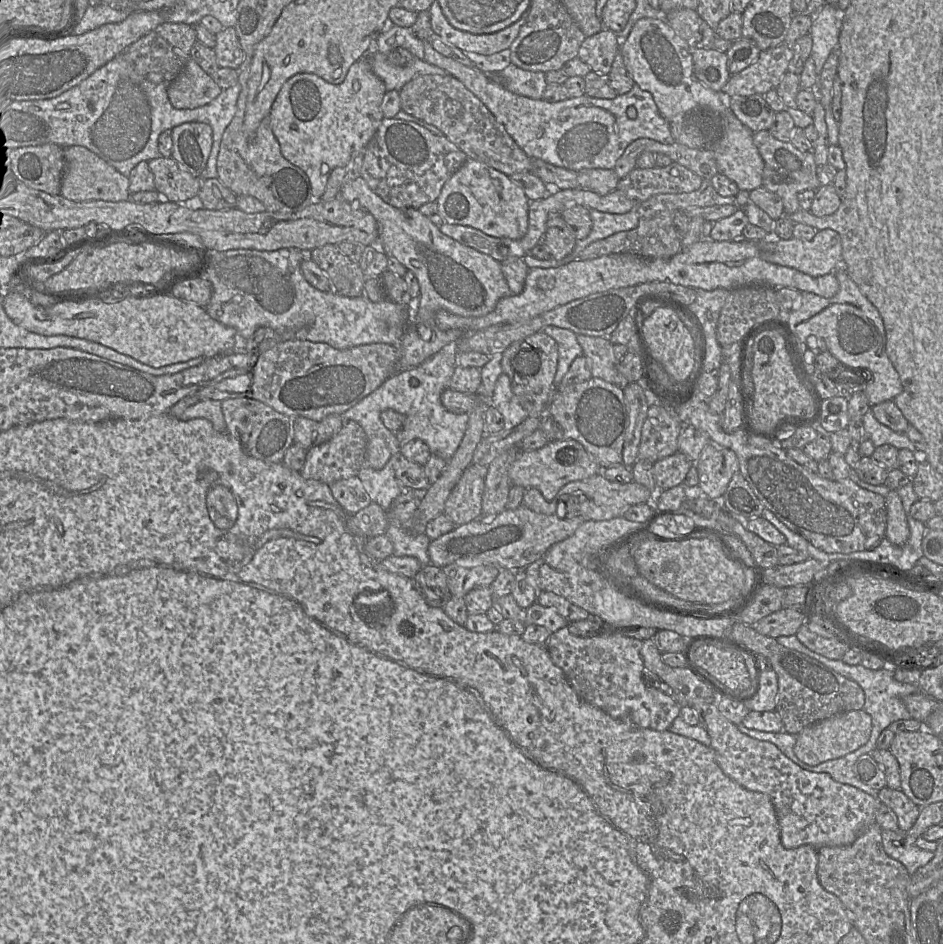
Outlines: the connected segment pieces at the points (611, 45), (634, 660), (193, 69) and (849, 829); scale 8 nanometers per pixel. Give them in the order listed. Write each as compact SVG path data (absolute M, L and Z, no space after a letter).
M602 29L584 39L578 50L578 58L595 73L608 75L620 46L621 41L615 32Z
M568 625L553 632L546 647L553 663L561 668L577 695L587 703L596 706L611 717L630 721L642 728L656 731L669 730L674 719L681 713L681 706L669 695L648 684L645 679L645 668L641 658L642 641L614 634L610 631L600 631L594 636L580 636L570 632Z
M188 58L183 69L167 85L170 103L176 109L194 109L212 102L222 89L194 60Z
M716 701L712 703L693 703L702 725L711 738L710 747L715 754L721 770L733 781L747 790L768 795L774 806L781 833L781 843L786 849L802 845L812 845L816 849L824 846L851 845L868 826L876 822L876 811L881 802L854 786L835 781L828 773L805 770L785 756L773 743L760 741L741 732L737 725L722 716Z

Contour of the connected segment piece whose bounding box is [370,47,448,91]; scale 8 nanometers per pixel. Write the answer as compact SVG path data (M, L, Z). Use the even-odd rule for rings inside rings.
M398 47L389 54L374 52L370 55L373 73L380 78L386 91L401 88L416 77L429 74L446 75L445 70L413 56L408 50Z

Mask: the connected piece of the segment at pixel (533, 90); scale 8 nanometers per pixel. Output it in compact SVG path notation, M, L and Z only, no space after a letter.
M510 63L510 65L508 65L502 71L492 73L499 73L499 84L501 84L506 90L534 100L542 99L544 90L547 85L544 72L532 72L523 70Z

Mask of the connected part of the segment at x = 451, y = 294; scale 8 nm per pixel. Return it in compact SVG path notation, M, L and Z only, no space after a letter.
M362 176L346 183L339 197L374 216L379 228L377 248L413 272L420 285L420 298L414 301L413 324L407 325L401 340L401 357L396 373L421 365L442 349L455 350L464 333L439 329L435 325L435 313L439 309L465 317L479 317L493 311L502 298L513 295L500 262L444 235L419 209L400 209L386 203L369 188Z

